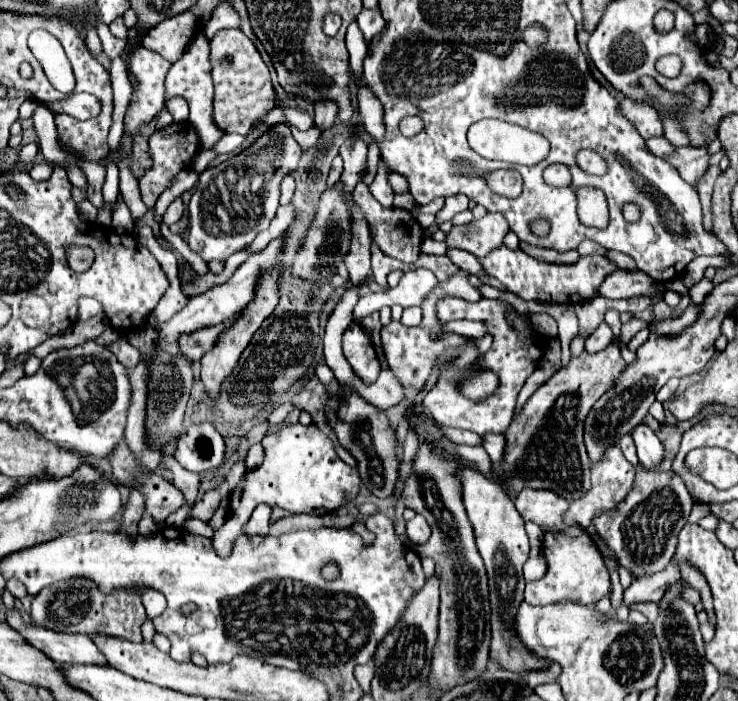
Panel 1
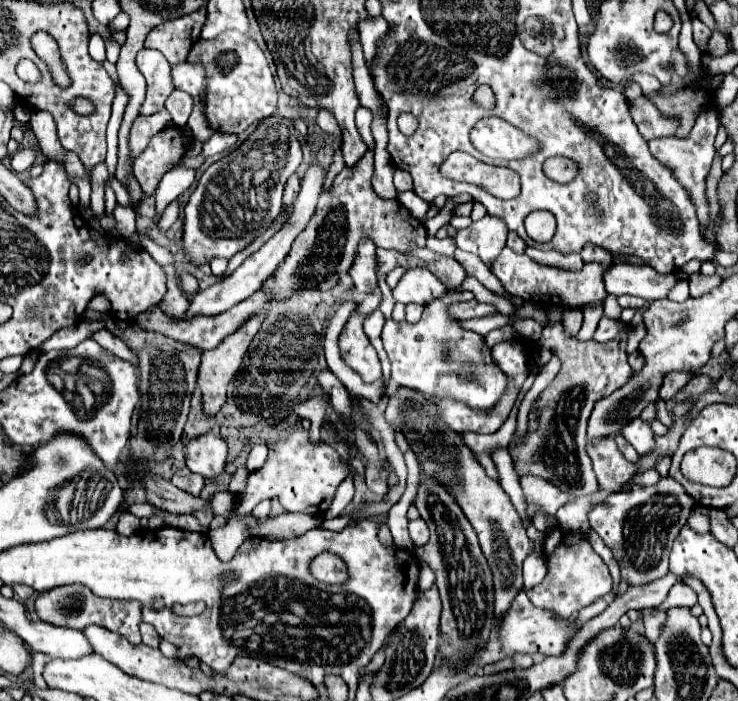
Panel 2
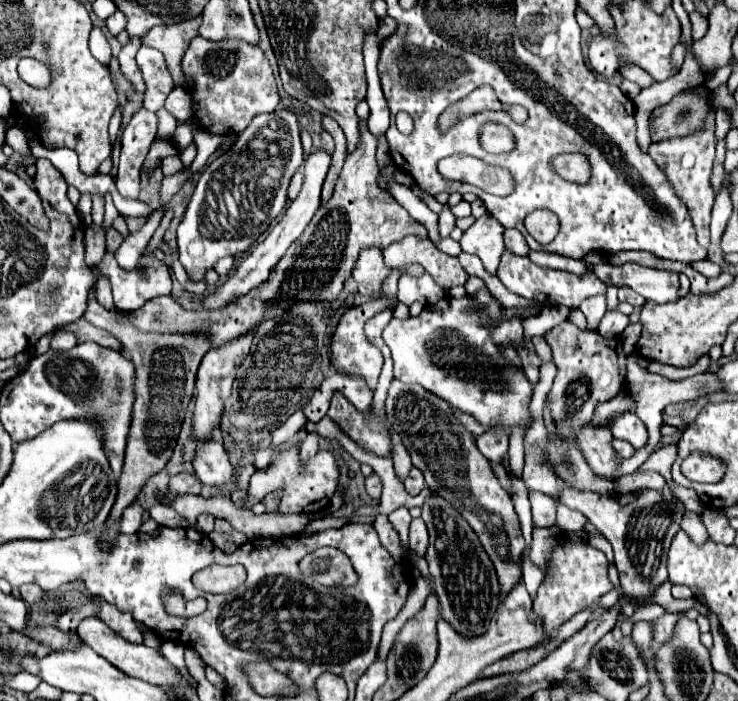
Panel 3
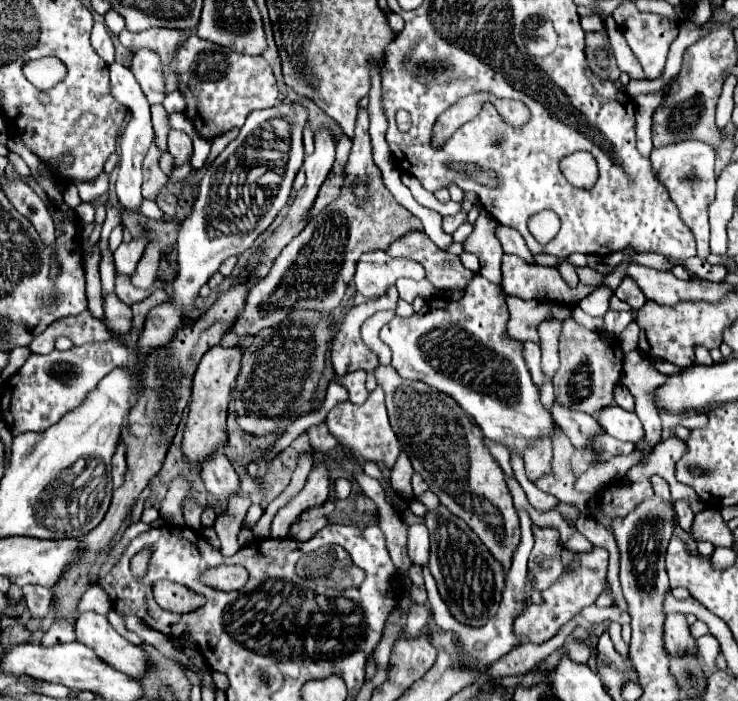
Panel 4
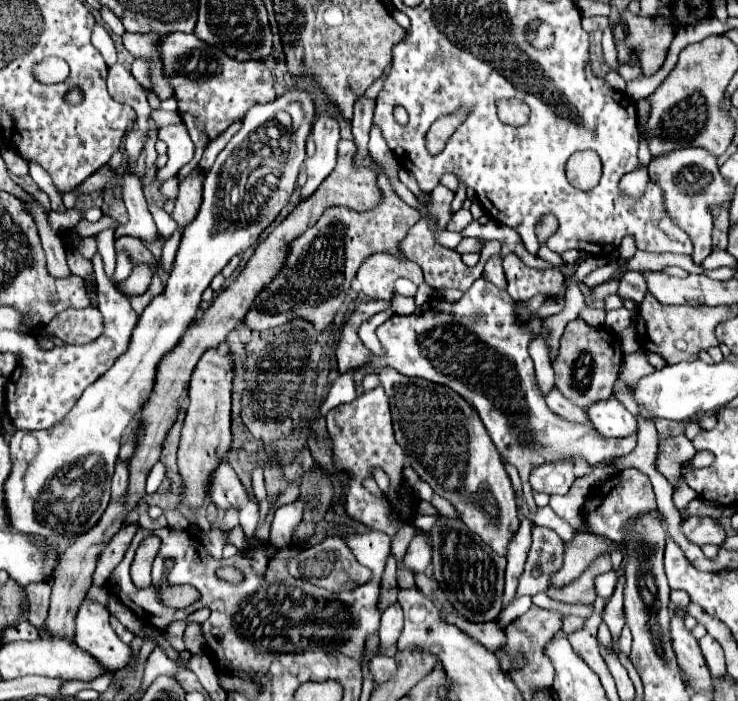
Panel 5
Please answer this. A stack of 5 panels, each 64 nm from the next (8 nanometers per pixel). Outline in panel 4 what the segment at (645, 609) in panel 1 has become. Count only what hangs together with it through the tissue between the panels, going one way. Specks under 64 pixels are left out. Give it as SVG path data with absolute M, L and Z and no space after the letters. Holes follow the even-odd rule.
M666 614L664 622L664 648L672 654L684 654L686 650L692 650L694 638L690 636L686 616L684 614Z

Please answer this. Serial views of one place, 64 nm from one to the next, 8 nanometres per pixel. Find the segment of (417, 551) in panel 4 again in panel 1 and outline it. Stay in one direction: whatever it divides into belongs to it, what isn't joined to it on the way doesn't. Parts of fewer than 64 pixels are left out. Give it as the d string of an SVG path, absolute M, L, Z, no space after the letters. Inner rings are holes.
M416 514L410 522L406 522L406 536L414 542L414 544L426 544L430 538L430 528L428 522L424 520L424 516Z

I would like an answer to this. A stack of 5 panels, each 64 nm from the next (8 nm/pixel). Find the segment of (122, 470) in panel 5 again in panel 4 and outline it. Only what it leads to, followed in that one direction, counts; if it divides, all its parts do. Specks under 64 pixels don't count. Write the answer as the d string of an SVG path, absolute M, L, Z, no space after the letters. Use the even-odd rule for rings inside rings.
M120 440L120 444L116 446L116 452L112 456L112 474L114 474L114 488L118 488L124 482L124 474L126 474L126 458L124 458L126 446Z

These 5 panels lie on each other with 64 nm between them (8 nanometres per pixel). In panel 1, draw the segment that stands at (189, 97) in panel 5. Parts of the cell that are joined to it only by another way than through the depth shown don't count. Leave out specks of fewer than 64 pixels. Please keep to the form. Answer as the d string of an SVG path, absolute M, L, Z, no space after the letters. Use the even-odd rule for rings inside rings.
M224 28L212 38L212 78L214 78L214 120L222 132L248 134L256 116L274 108L274 86L270 72L252 40L240 28Z

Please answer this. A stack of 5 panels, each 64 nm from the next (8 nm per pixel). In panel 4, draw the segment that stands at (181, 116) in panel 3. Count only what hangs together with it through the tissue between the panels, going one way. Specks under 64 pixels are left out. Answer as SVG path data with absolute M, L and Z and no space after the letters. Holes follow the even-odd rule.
M174 90L174 92L170 92L168 96L166 96L166 100L164 100L164 108L166 108L166 112L180 112L180 114L184 114L184 110L186 110L186 102L184 102L184 98L182 98L182 94L180 94L180 90Z

